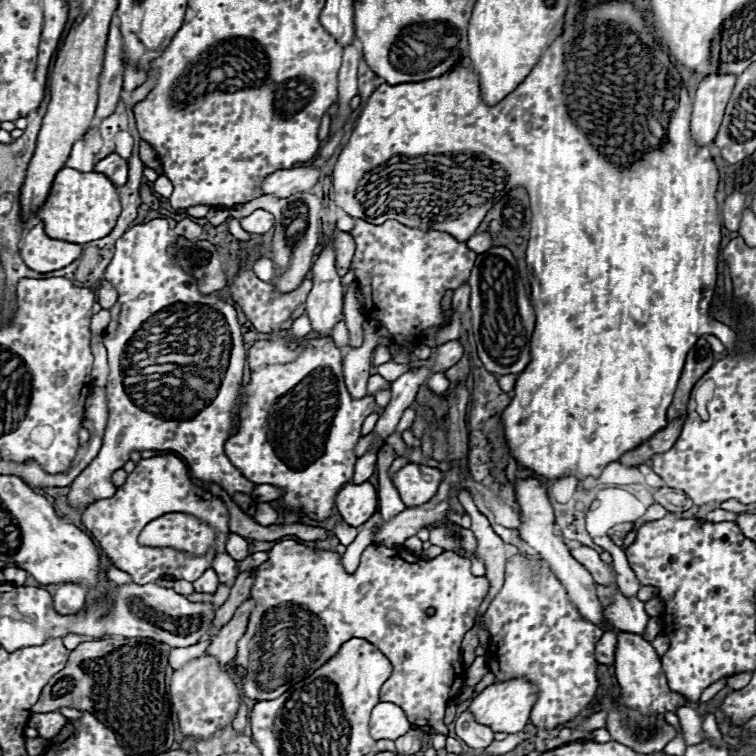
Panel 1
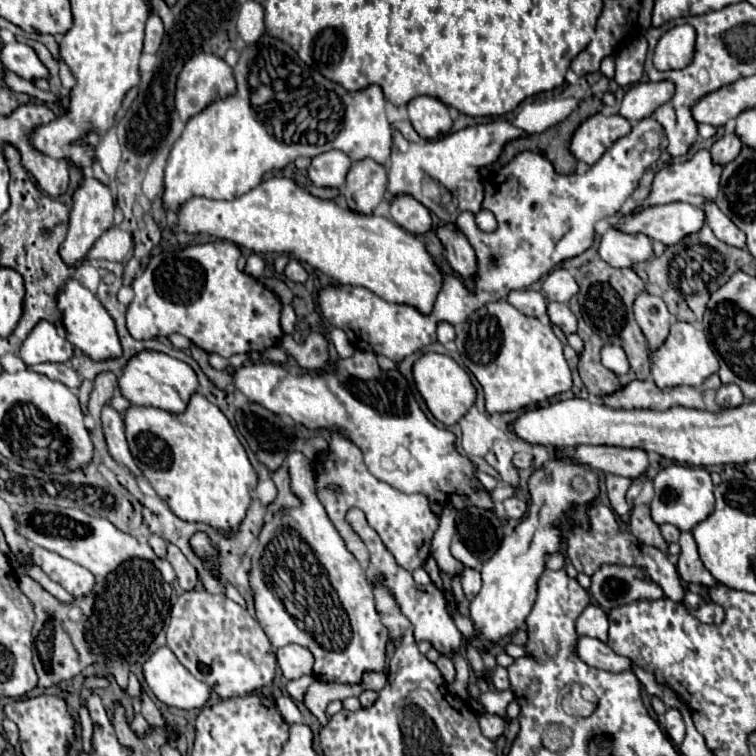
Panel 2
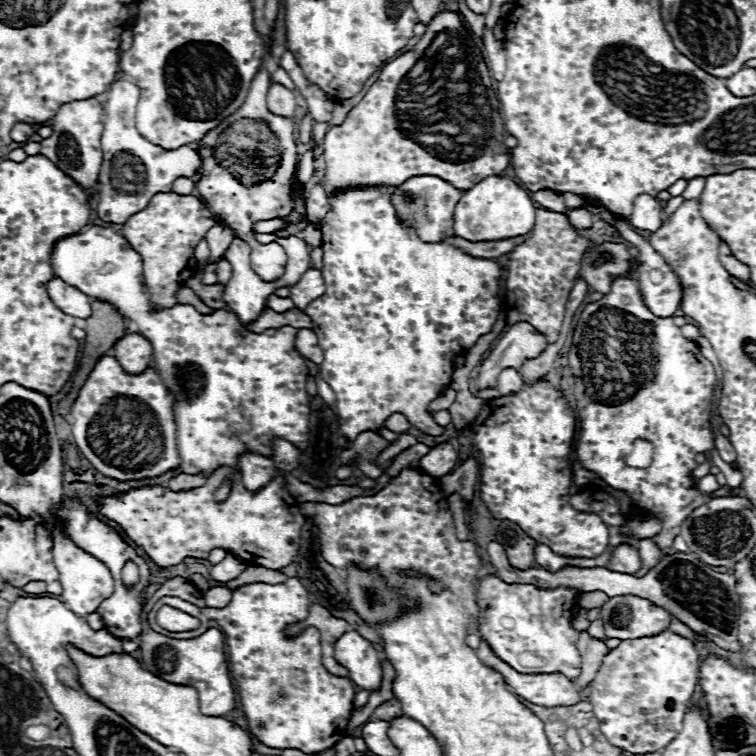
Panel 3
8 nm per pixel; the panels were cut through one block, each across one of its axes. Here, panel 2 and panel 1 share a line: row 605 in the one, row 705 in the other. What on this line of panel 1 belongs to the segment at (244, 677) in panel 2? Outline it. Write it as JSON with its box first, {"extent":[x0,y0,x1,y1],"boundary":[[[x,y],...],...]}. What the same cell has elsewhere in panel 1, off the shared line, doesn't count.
{"extent":[170,656,242,738],"boundary":[[[208,656],[196,658],[190,664],[186,664],[184,668],[176,670],[172,674],[170,692],[172,692],[172,702],[178,710],[180,730],[182,730],[182,734],[192,736],[192,738],[198,738],[198,736],[208,738],[216,730],[230,726],[232,718],[236,716],[238,702],[242,700],[242,694],[236,688],[236,684],[232,682],[226,666],[220,666],[214,658],[208,658]]]}

